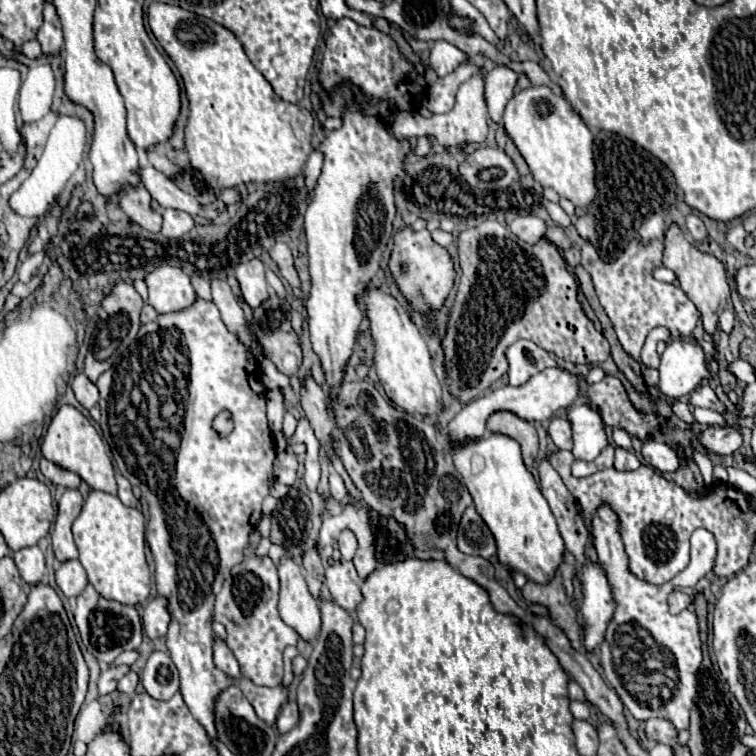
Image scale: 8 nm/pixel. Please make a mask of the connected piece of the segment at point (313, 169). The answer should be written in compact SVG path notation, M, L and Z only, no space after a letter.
M316 150L316 152L312 152L312 154L308 156L306 168L304 168L304 172L306 172L306 186L308 186L308 190L312 190L312 188L316 186L316 178L318 178L318 174L320 174L322 162L324 162L324 156L320 156L320 152L318 152L318 150Z

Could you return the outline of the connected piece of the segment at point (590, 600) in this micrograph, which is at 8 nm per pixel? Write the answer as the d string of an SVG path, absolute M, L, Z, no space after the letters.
M598 562L582 568L582 614L586 618L584 646L594 650L606 634L606 626L614 614L614 600L606 574Z

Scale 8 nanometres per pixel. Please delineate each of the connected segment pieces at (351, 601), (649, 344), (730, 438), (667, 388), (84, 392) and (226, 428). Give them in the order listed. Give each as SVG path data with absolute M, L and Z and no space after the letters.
M340 560L326 568L326 586L332 594L332 600L346 612L356 610L356 606L362 602L359 583L360 578L352 562Z
M660 328L660 332L652 332L648 338L646 338L646 344L642 348L642 362L648 366L648 368L658 368L658 362L660 362L660 356L656 354L656 344L664 338L670 338L668 330L666 328Z
M710 426L706 430L702 430L696 440L712 454L718 456L732 456L734 452L740 450L742 446L742 434L738 428L728 426L728 428L720 428L720 426Z
M672 340L660 362L660 392L668 402L688 396L694 388L702 384L702 380L710 378L710 366L706 362L706 354L698 342Z
M78 372L78 374L74 376L74 380L72 380L72 390L74 390L78 402L80 402L84 408L90 410L92 406L98 404L98 388L96 388L96 384L92 384L92 382L88 380L88 376L86 376L84 372Z
M220 412L220 414L216 414L216 420L212 422L212 428L216 428L216 434L218 434L218 436L228 436L228 432L232 432L232 428L234 428L230 412Z

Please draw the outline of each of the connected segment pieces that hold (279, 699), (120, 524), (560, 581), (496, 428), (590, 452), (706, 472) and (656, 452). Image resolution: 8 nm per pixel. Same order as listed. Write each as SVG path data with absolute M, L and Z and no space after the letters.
M244 678L240 680L240 690L248 698L248 702L254 706L256 714L260 720L264 720L268 726L276 722L276 716L282 708L282 704L288 700L288 686L280 684L276 688L266 688L266 686L256 686L252 680Z
M90 490L82 512L72 524L72 532L80 552L78 560L86 568L88 580L100 596L132 606L144 602L150 596L152 580L144 554L144 514L138 508L124 506L118 496Z
M566 554L554 578L548 584L536 584L528 580L526 586L522 588L522 594L528 602L546 606L554 624L560 626L570 638L572 646L580 650L582 648L580 628L576 622L576 610L572 606L572 578L574 578L574 558Z
M508 410L492 412L492 416L488 416L486 430L488 432L500 432L500 434L514 438L522 446L524 464L528 468L534 466L536 456L538 456L538 434L536 434L536 428L532 422L518 418L516 414L512 414Z
M588 404L568 408L568 420L572 422L574 432L574 458L576 460L594 460L608 444L608 434L600 412Z
M694 450L694 461L697 464L697 466L700 469L700 472L702 474L704 484L706 484L707 487L711 487L714 485L713 480L713 464L710 461L710 459L707 457L706 454L700 452L699 450Z
M658 440L644 442L642 456L652 468L656 468L660 472L676 472L684 462L682 456L674 448L670 448L664 442L658 442Z

